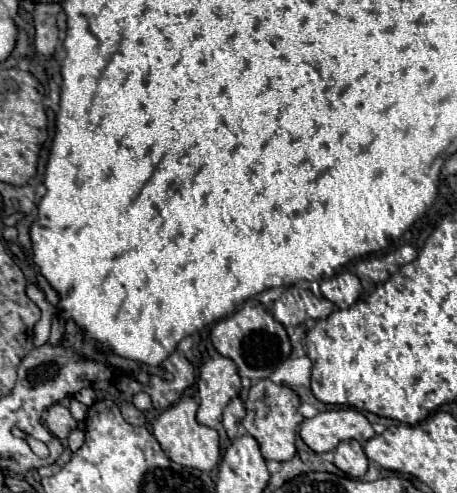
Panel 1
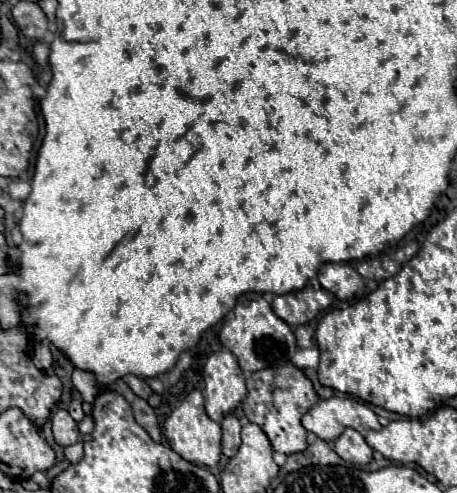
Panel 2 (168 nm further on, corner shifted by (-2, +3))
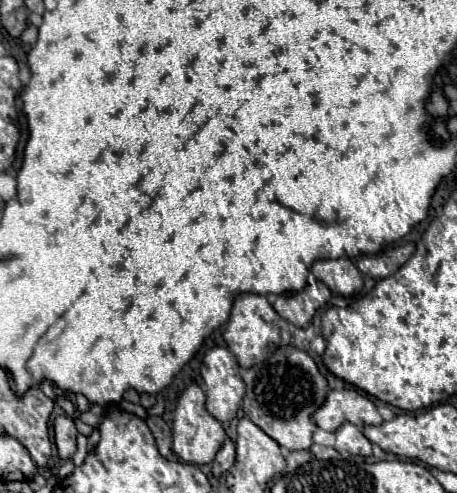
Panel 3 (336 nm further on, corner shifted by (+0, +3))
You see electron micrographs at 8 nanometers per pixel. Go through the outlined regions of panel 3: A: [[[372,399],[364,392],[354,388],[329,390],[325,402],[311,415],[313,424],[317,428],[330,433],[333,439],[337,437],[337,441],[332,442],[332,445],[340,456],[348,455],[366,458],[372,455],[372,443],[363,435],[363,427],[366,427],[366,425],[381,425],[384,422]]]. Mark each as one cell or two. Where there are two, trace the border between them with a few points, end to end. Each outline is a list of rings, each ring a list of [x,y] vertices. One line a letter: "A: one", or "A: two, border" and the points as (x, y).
A: two, border (361, 430), (351, 422), (346, 421), (332, 436)

